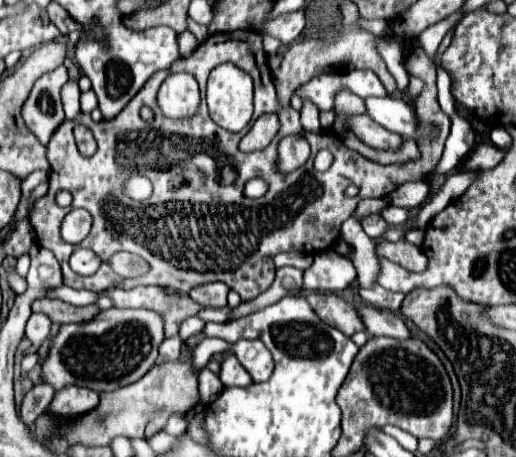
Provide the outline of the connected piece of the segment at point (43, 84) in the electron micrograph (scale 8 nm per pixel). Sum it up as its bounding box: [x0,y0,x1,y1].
[23,65,67,145]

